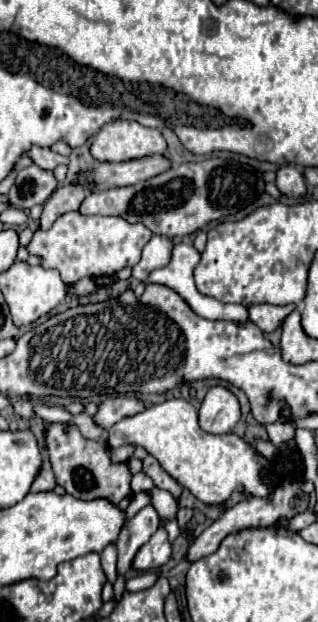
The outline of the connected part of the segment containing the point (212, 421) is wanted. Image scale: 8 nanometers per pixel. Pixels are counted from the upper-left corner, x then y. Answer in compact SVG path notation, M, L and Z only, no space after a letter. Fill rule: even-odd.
M222 386L210 388L198 410L198 420L200 428L208 434L232 432L232 428L240 420L238 398Z

